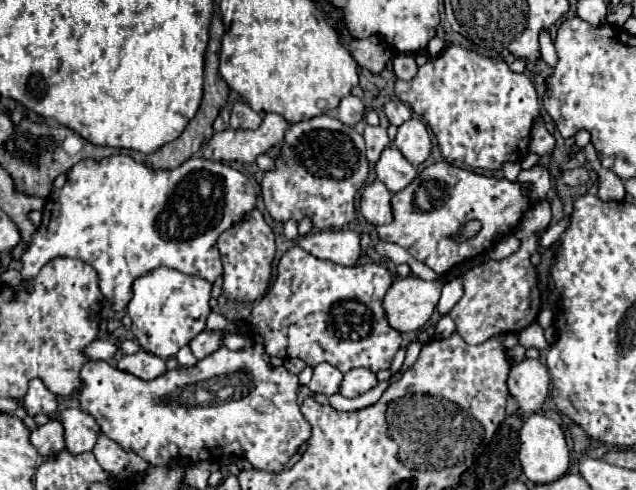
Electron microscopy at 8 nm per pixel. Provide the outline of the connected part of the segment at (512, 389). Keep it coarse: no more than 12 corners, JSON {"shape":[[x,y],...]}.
{"shape":[[523,360],[507,378],[525,414],[539,412],[549,394],[549,372]]}

